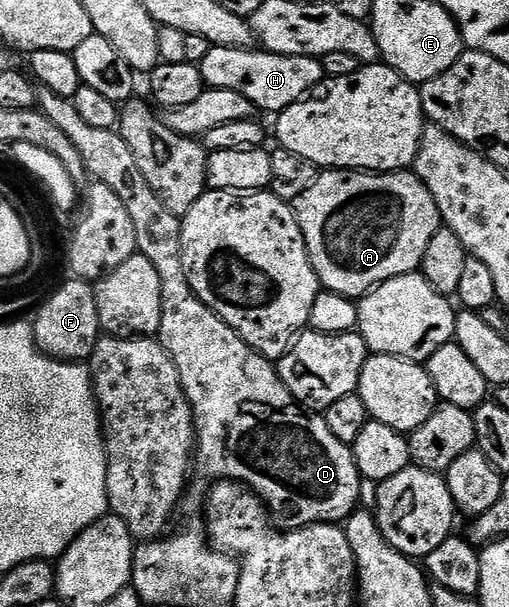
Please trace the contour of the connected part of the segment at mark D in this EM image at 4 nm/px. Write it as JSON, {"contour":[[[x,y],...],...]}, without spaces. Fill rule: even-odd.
{"contour":[[[45,87],[39,88],[38,107],[45,117],[58,125],[58,129],[62,129],[62,133],[66,133],[66,137],[70,137],[74,149],[80,154],[83,170],[88,170],[95,182],[114,189],[122,205],[126,205],[130,221],[134,221],[137,252],[144,255],[154,269],[158,269],[158,277],[162,281],[162,325],[158,341],[174,361],[180,384],[192,406],[196,422],[194,463],[198,471],[200,467],[201,473],[211,481],[231,481],[249,487],[264,500],[275,526],[285,531],[309,527],[312,523],[343,524],[357,510],[359,503],[356,502],[360,499],[362,484],[351,446],[338,441],[338,437],[330,433],[330,425],[326,425],[323,414],[313,413],[297,403],[290,389],[286,389],[280,380],[273,360],[264,358],[246,345],[246,341],[242,341],[242,337],[238,337],[238,333],[234,333],[222,317],[215,315],[192,292],[182,265],[181,216],[170,213],[158,193],[146,185],[146,177],[142,177],[142,169],[138,169],[138,161],[134,161],[134,153],[130,153],[130,145],[126,145],[119,130],[93,129],[91,125],[86,125],[71,99],[58,97]]]}

